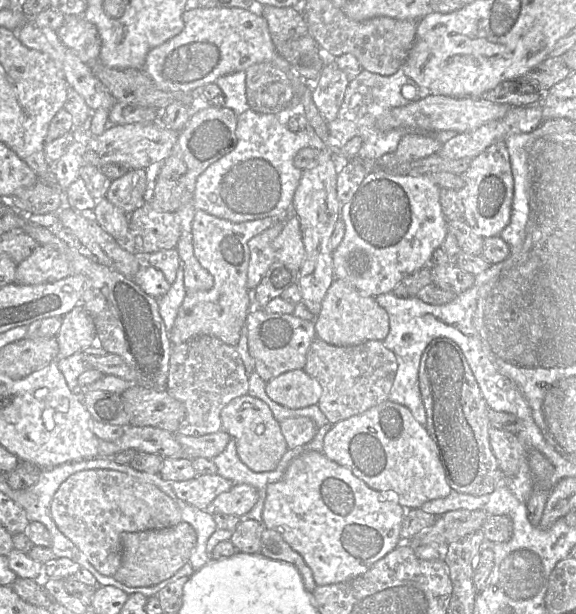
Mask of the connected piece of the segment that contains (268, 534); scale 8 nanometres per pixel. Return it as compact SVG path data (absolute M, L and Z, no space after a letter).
M268 528L263 530L259 553L276 561L293 564L300 572L307 591L313 592L316 588L313 573L303 557L294 551L277 531Z

